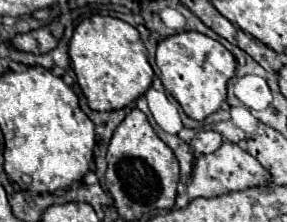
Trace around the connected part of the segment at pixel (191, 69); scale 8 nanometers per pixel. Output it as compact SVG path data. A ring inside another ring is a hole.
M180 31L158 43L156 65L160 69L160 81L164 89L180 103L190 119L202 121L216 113L226 101L226 85L234 75L236 59L216 39L198 31Z

